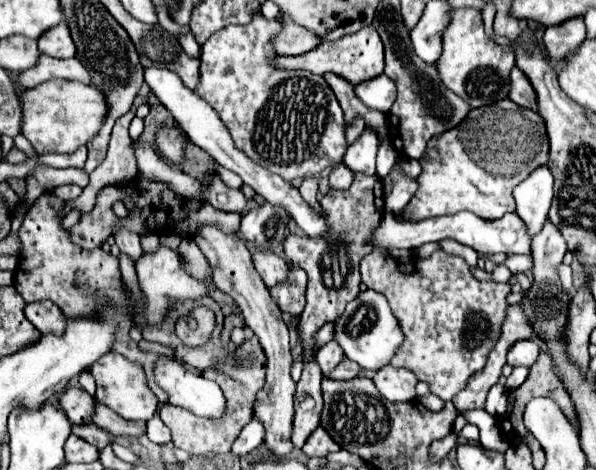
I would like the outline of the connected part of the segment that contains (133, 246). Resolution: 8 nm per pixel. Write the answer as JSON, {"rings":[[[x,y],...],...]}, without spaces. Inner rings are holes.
{"rings":[[[117,228],[117,232],[113,232],[113,238],[115,238],[115,244],[119,246],[119,250],[125,252],[127,256],[131,256],[133,260],[137,260],[143,254],[139,236],[135,232],[129,232],[129,228]]]}

